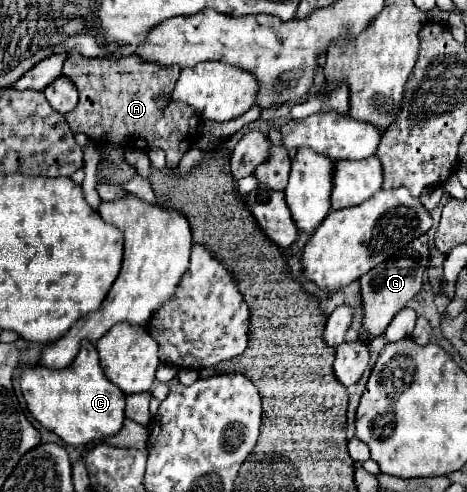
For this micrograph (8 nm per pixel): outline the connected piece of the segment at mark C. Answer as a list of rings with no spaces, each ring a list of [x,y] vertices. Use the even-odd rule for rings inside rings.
[[[85,342],[71,368],[49,370],[49,368],[27,368],[21,374],[21,390],[29,412],[43,428],[55,432],[65,444],[85,446],[101,442],[113,434],[119,434],[125,422],[125,394],[107,380],[99,366],[97,350]]]

